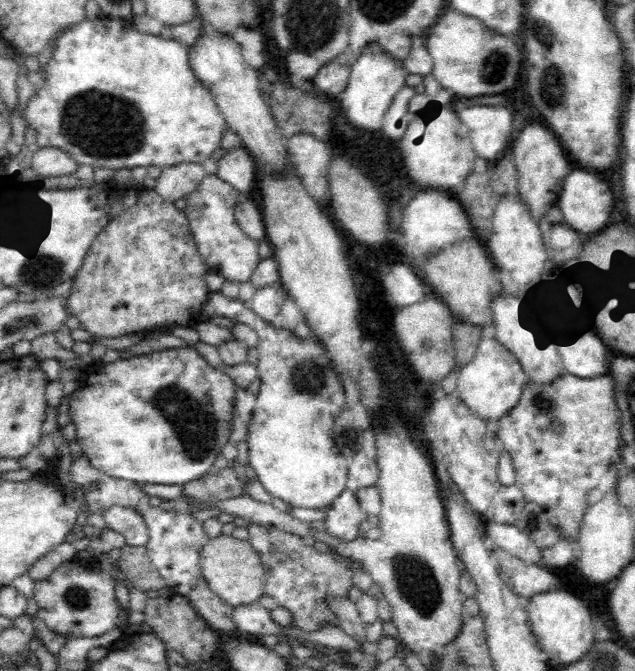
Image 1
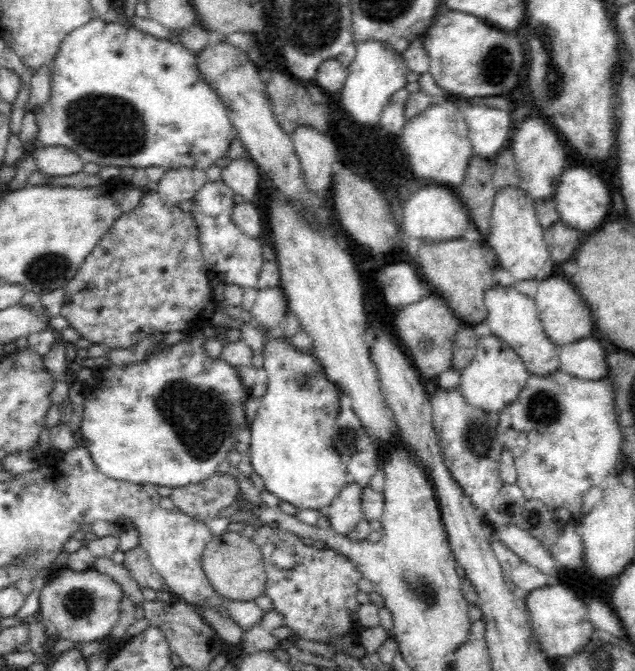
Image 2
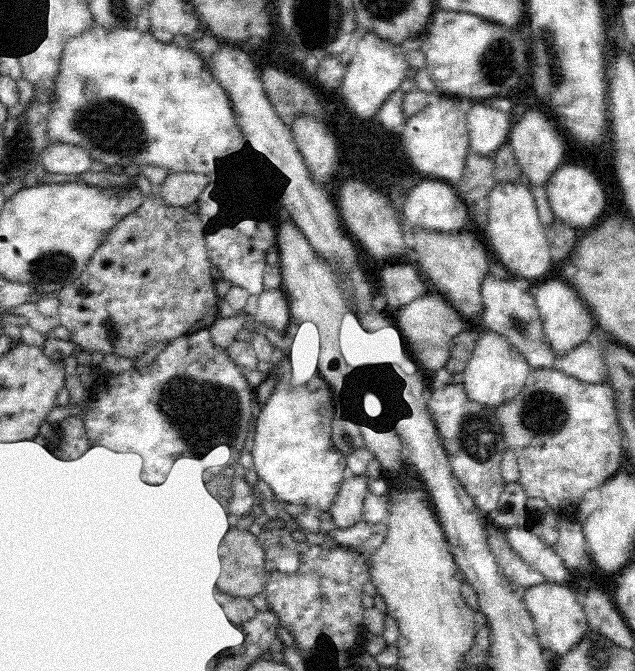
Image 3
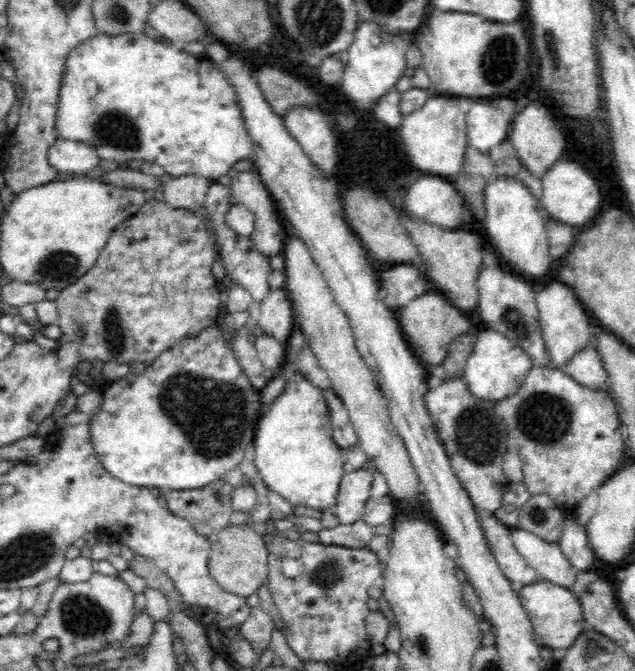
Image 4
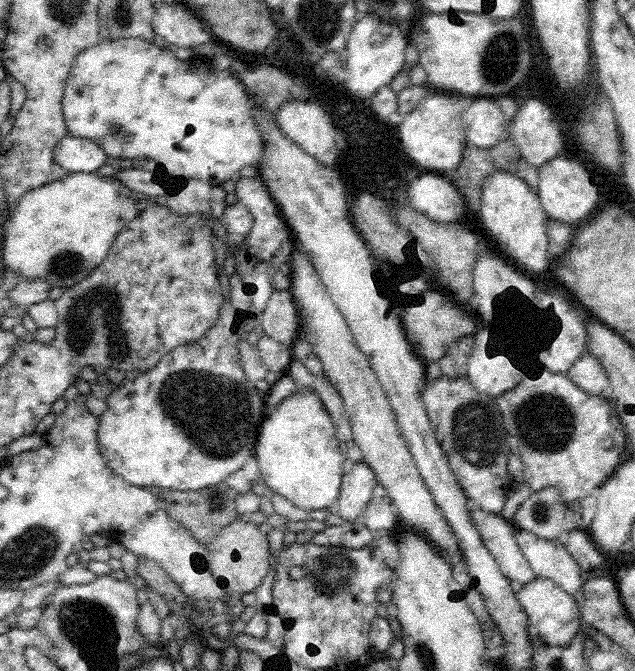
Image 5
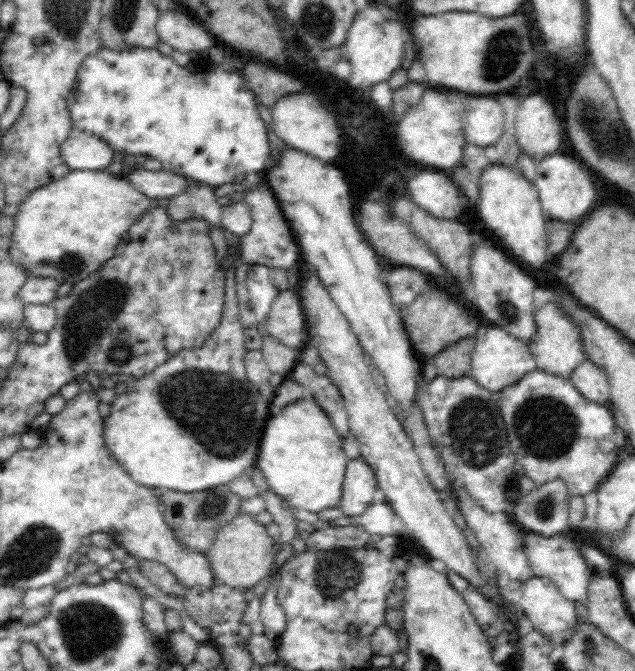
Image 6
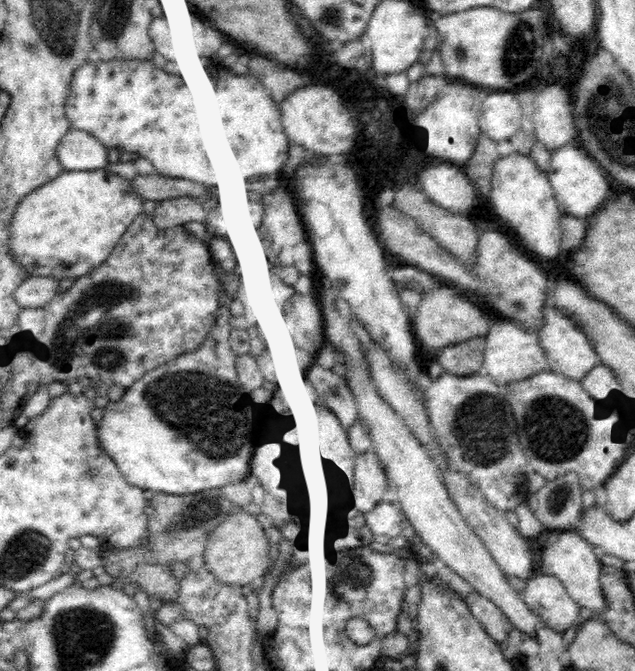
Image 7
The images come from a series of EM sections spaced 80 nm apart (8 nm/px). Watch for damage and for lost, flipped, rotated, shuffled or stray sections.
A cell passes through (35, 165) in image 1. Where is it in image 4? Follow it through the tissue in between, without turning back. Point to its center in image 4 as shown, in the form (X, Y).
(67, 156)

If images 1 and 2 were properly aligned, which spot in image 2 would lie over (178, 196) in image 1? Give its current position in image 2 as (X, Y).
(178, 196)

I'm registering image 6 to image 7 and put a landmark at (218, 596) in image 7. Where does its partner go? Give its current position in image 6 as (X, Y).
(224, 595)

